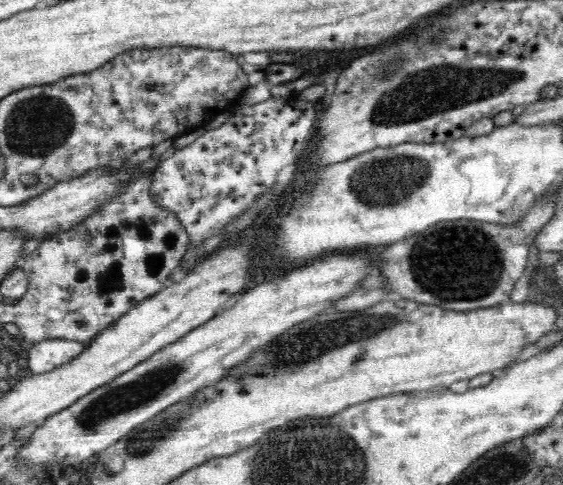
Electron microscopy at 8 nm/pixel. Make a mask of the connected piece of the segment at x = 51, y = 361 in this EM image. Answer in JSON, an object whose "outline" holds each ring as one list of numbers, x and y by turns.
{"outline":[[52,339,32,344,27,347,29,361,28,373,45,374,53,372,63,363,71,362,79,354,83,354,86,344,75,340]]}

